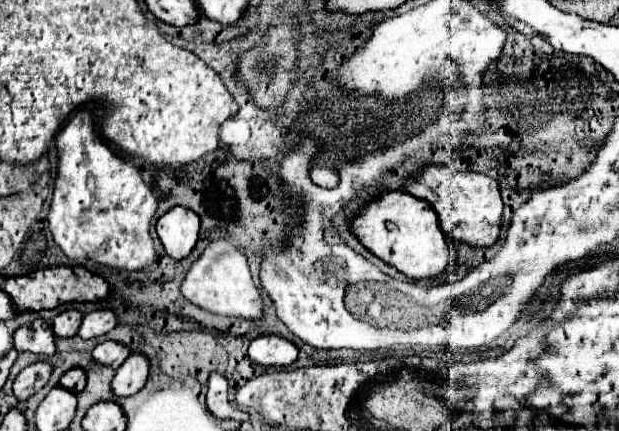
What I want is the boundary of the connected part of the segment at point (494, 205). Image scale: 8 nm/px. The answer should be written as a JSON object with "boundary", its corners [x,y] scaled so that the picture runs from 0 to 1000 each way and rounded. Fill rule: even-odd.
{"boundary":[[[696,383],[683,397],[677,415],[661,420],[658,443],[670,457],[687,462],[703,485],[712,531],[722,550],[777,578],[803,564],[809,541],[813,466],[800,415],[771,401],[735,401],[729,397],[729,387]]]}

